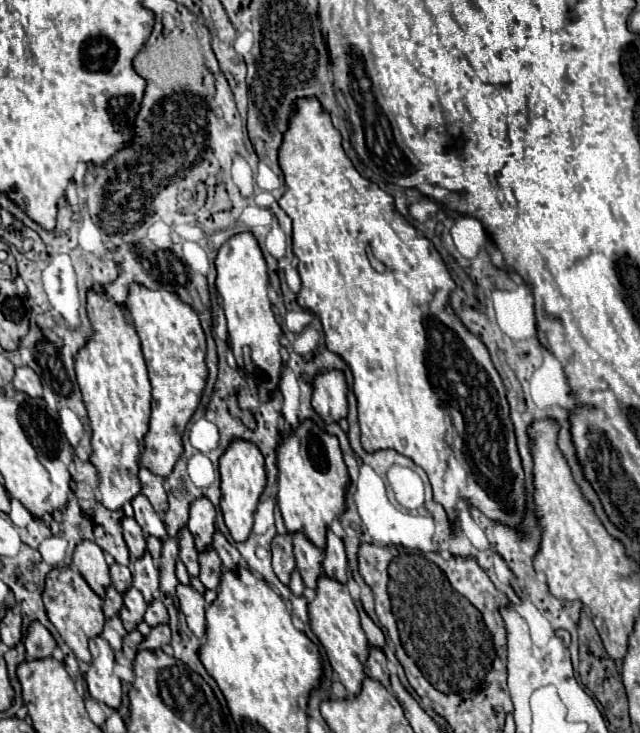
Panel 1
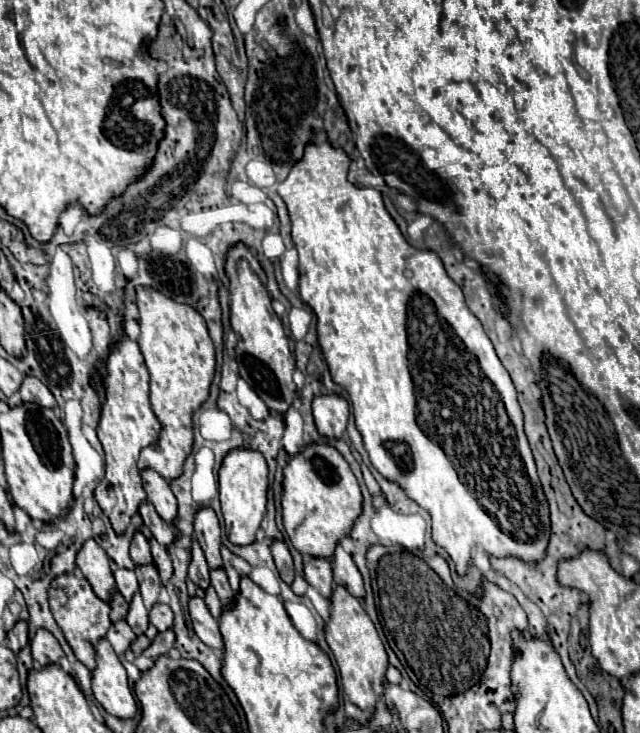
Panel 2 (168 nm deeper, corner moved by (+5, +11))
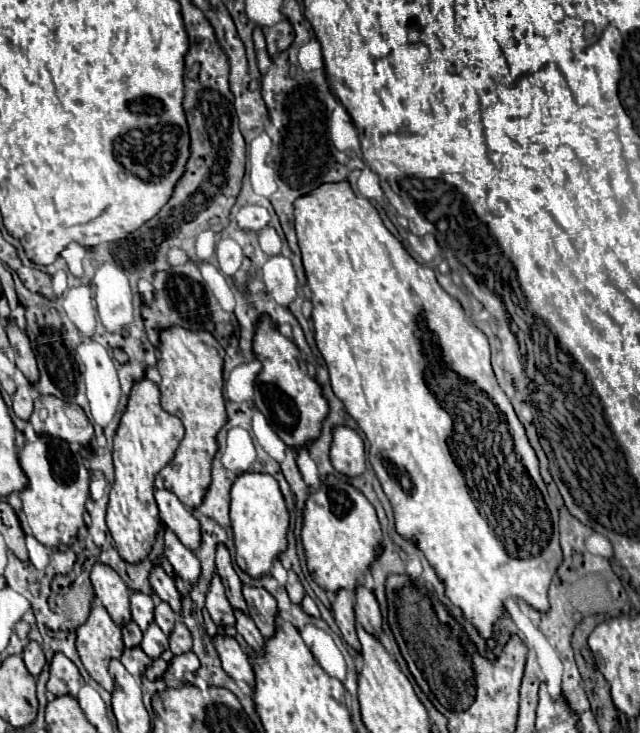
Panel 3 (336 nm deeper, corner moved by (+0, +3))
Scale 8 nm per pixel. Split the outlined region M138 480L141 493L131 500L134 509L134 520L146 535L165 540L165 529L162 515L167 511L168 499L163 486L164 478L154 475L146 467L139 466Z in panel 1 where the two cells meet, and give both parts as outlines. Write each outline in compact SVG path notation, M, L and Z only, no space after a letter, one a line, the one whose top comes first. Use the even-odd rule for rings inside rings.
M139 466L138 480L142 494L148 498L156 513L163 515L168 507L167 494L163 486L164 478L154 475L146 467Z
M142 494L136 495L131 500L134 509L134 520L146 535L153 535L157 539L165 540L167 531L165 529L162 515L156 513L148 498Z

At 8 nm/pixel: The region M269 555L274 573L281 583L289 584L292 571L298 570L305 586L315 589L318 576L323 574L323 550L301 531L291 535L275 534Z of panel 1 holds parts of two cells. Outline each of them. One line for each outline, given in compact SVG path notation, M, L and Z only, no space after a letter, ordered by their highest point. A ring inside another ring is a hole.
M296 531L290 536L295 557L295 570L300 572L305 586L315 589L318 576L323 574L323 550L316 547L301 531Z
M275 534L271 542L271 565L281 583L289 584L290 575L295 570L295 557L291 536Z

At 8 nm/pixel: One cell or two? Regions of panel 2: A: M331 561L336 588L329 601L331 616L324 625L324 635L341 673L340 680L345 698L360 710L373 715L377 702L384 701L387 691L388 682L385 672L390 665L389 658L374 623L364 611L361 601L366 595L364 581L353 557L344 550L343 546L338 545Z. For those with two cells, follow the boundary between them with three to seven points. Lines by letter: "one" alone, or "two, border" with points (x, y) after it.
A: two, border (336, 585), (340, 585), (350, 595), (360, 600)

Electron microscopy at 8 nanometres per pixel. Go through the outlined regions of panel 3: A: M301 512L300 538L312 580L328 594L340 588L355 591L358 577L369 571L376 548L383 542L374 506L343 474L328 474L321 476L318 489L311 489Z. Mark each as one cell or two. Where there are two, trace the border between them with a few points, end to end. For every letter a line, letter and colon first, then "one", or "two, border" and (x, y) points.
A: one

